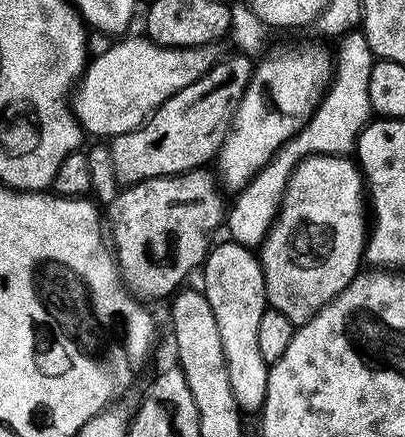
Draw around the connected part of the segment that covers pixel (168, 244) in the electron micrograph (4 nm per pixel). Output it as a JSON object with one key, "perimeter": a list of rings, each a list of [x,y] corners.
{"perimeter":[[[210,169],[185,171],[183,175],[169,175],[149,179],[143,183],[131,183],[123,186],[109,200],[111,203],[108,235],[112,240],[112,250],[118,262],[123,284],[132,296],[142,301],[162,299],[165,295],[173,296],[187,282],[185,279],[189,277],[190,270],[193,267],[194,270],[201,268],[206,262],[206,255],[215,242],[214,234],[217,233],[218,226],[221,228],[224,223],[224,207],[222,209],[224,191],[215,172],[211,171]]]}

